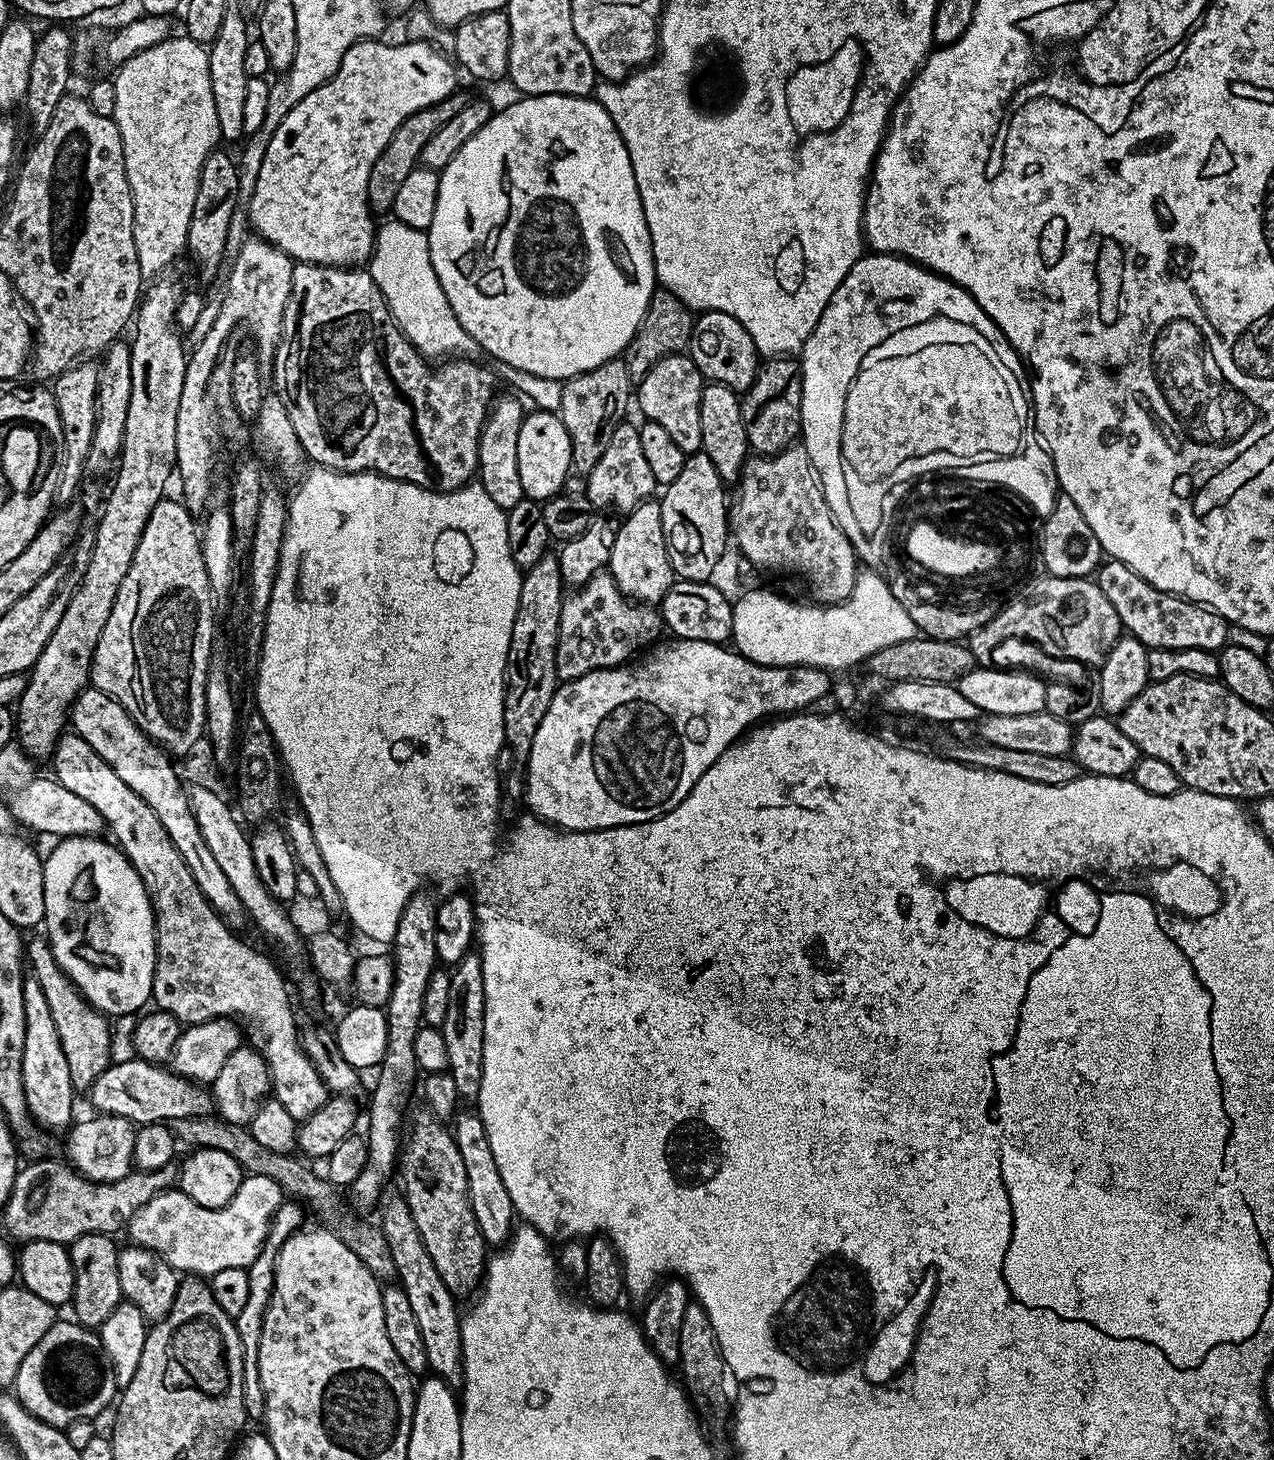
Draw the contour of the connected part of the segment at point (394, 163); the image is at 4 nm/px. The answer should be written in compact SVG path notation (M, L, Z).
M462 92L452 93L442 102L431 104L429 107L410 114L404 119L402 126L398 126L398 130L394 130L390 142L386 142L386 150L382 150L382 154L378 154L378 162L374 162L374 166L370 170L368 206L373 213L391 213L394 198L398 195L398 190L401 188L403 180L406 179L406 174L412 168L417 167L422 154L422 146L426 146L430 134L434 134L434 130L438 130L446 122L450 122L450 118L454 118L467 103L468 98L462 95Z

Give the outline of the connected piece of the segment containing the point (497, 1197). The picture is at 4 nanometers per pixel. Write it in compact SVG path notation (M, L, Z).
M457 1111L454 1116L456 1128L454 1135L456 1145L462 1154L462 1162L466 1162L466 1182L470 1206L474 1210L474 1218L478 1222L478 1230L484 1236L485 1245L500 1246L511 1237L514 1231L514 1213L510 1194L506 1194L506 1186L502 1183L502 1174L498 1174L498 1166L494 1162L494 1154L490 1154L490 1142L486 1138L484 1123L475 1111Z

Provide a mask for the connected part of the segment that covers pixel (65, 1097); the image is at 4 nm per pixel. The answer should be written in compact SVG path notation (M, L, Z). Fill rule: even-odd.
M35 978L25 979L22 998L26 1022L26 1042L22 1046L22 1086L26 1094L28 1113L32 1115L37 1125L45 1129L46 1127L67 1129L74 1120L72 1117L74 1089L70 1078L70 1062L66 1062L66 1054L58 1038L58 1026L54 1026L50 1006L46 1003L46 994L42 994L42 986L38 986Z

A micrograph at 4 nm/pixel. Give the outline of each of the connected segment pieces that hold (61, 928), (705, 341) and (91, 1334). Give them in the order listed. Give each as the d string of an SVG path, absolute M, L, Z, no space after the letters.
M69 836L61 839L60 844L44 860L44 897L46 898L46 910L44 911L43 931L46 930L48 945L52 947L54 958L60 969L72 979L72 985L84 995L85 1000L103 1012L109 1018L124 1016L127 1012L139 1013L144 1003L152 1000L152 983L154 982L154 970L156 969L156 919L152 913L152 903L148 897L146 886L142 878L134 870L134 866L124 857L123 852L115 843L107 839L95 836Z
M702 312L695 317L690 355L705 381L732 388L738 394L747 392L762 363L761 353L754 346L754 338L746 334L746 326L742 326L738 318L730 318L730 314L721 312Z
M57 1319L56 1324L50 1326L46 1334L42 1334L42 1342L38 1342L38 1346L34 1346L30 1354L26 1354L26 1359L18 1369L18 1378L14 1385L14 1395L22 1402L22 1406L26 1406L30 1414L34 1414L50 1426L62 1429L79 1420L95 1421L96 1415L106 1411L108 1403L110 1408L118 1396L112 1365L108 1363L108 1357L104 1354L99 1335L91 1327L84 1327L83 1324L69 1320Z

